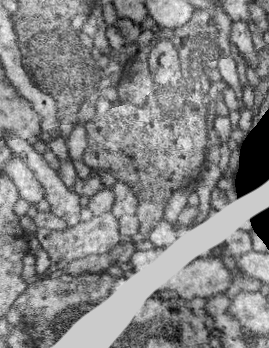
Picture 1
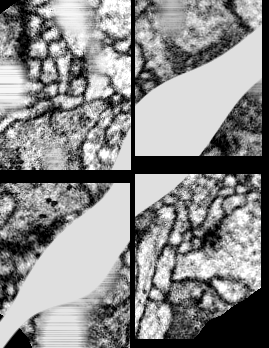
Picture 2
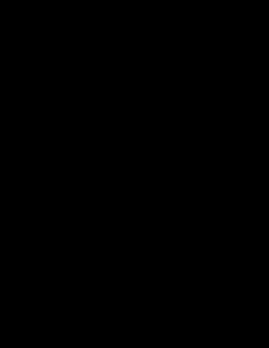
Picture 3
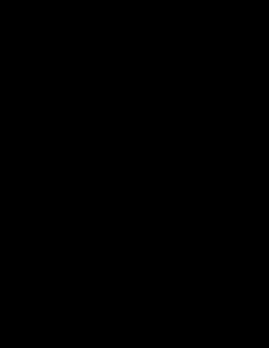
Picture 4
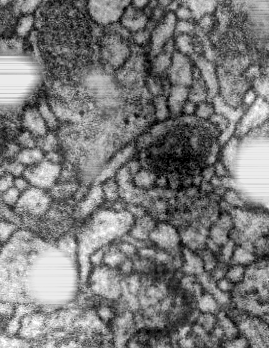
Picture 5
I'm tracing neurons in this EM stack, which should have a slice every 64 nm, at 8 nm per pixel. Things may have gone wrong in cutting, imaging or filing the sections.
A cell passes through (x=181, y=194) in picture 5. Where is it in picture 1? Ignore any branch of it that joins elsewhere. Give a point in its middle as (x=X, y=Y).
(x=99, y=234)

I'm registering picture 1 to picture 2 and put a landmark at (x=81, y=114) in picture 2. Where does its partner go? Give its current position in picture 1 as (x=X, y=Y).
(x=158, y=203)

